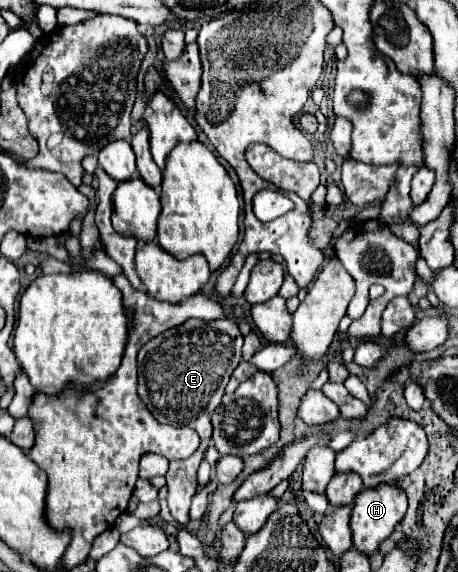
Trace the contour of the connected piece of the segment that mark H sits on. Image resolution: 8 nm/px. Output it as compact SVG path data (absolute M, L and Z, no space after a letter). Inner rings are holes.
M378 484L376 488L364 488L358 492L352 508L352 540L354 548L366 554L372 554L380 548L380 544L394 532L394 526L404 518L406 514L406 494L396 484Z

